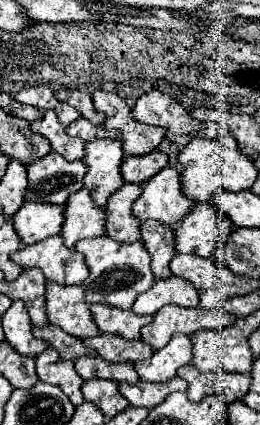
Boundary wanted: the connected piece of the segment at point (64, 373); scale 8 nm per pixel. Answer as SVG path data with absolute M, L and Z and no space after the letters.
M46 349L36 357L36 373L38 379L62 389L62 393L72 401L74 407L84 403L82 397L82 377L74 373L74 361L60 361L52 349Z

